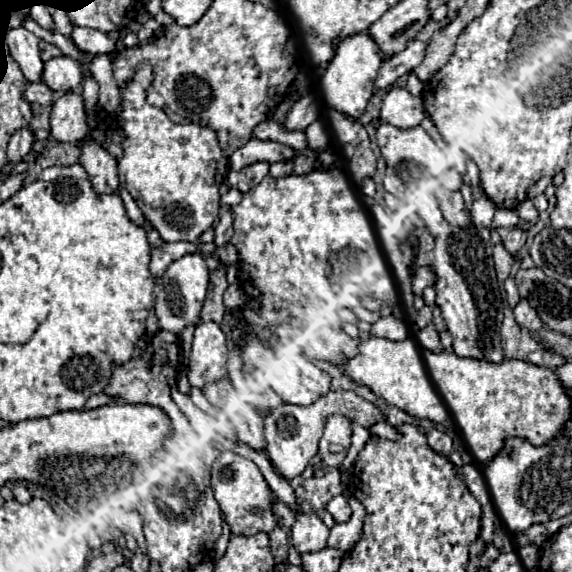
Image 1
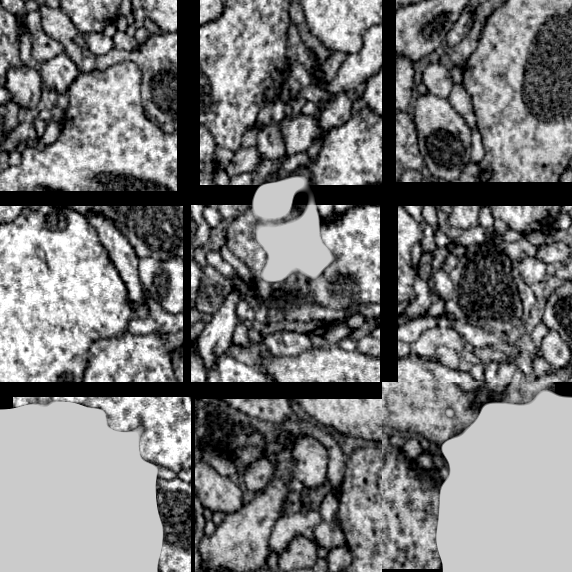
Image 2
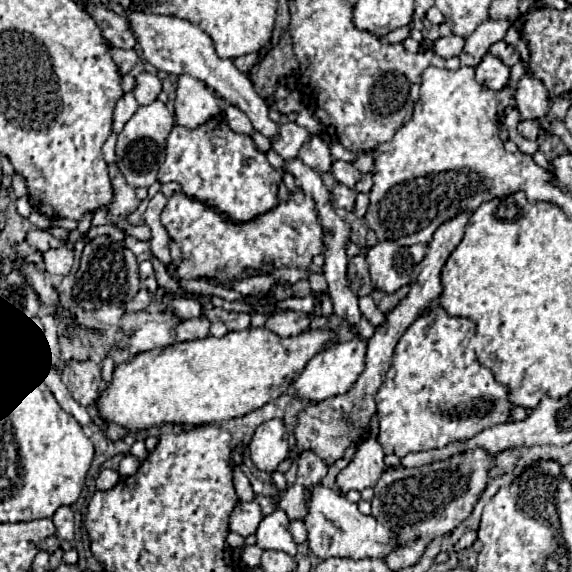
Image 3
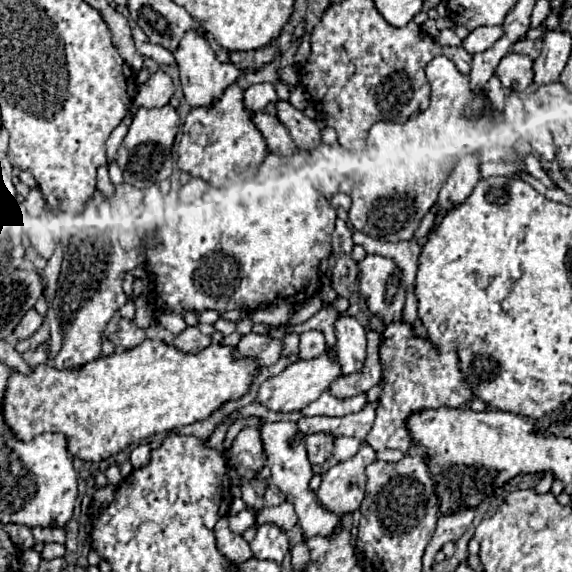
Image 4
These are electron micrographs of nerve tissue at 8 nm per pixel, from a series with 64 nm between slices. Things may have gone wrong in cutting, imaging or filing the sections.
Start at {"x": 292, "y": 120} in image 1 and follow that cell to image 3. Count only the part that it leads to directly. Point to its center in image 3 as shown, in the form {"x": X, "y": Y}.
{"x": 314, "y": 154}

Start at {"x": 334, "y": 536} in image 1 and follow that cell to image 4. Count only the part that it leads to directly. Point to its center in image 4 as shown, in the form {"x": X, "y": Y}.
{"x": 234, "y": 548}

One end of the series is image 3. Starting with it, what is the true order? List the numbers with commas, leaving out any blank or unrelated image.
3, 2, 4, 1

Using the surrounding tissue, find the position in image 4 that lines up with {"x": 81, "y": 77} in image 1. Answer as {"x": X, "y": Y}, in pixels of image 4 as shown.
{"x": 500, "y": 75}

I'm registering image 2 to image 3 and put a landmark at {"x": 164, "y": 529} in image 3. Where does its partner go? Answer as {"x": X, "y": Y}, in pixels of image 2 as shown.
{"x": 389, "y": 525}

